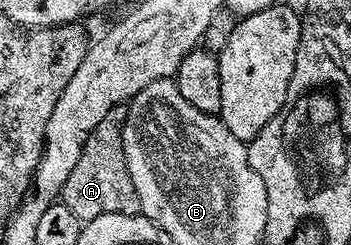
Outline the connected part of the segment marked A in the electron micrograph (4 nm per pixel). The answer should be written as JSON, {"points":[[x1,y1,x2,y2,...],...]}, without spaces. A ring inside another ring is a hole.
{"points":[[114,107,92,129,88,141,84,141,80,161,72,173,68,173,68,181,64,181,60,202,76,217,89,221,96,217,104,217,104,213,120,213,121,215,136,215,140,212,140,201,136,193,136,185,132,185,132,177,128,173,128,161,124,157,122,144,122,123,126,120,126,107]]}

